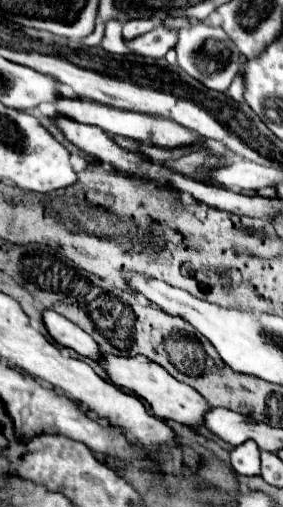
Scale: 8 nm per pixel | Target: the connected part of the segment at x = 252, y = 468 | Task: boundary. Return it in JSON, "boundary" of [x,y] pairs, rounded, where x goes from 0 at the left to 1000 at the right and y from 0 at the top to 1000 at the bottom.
{"boundary":[[[898,870],[834,878],[813,890],[813,913],[848,937],[912,937],[919,933],[919,886]]]}

